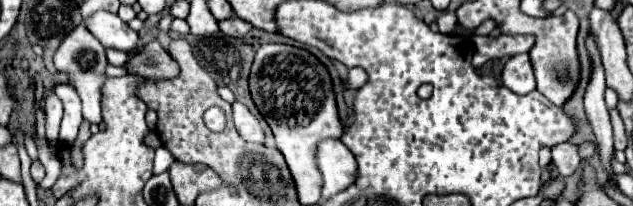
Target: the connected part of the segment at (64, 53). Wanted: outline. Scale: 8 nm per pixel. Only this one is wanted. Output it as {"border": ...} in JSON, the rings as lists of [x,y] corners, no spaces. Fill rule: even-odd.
{"border":[[[79,24],[75,26],[75,30],[71,30],[71,34],[67,34],[67,38],[63,38],[63,42],[59,44],[59,50],[53,54],[53,62],[55,62],[55,68],[71,76],[73,86],[83,102],[83,118],[99,124],[101,122],[101,86],[105,82],[103,72],[107,68],[105,48],[83,24]]]}

